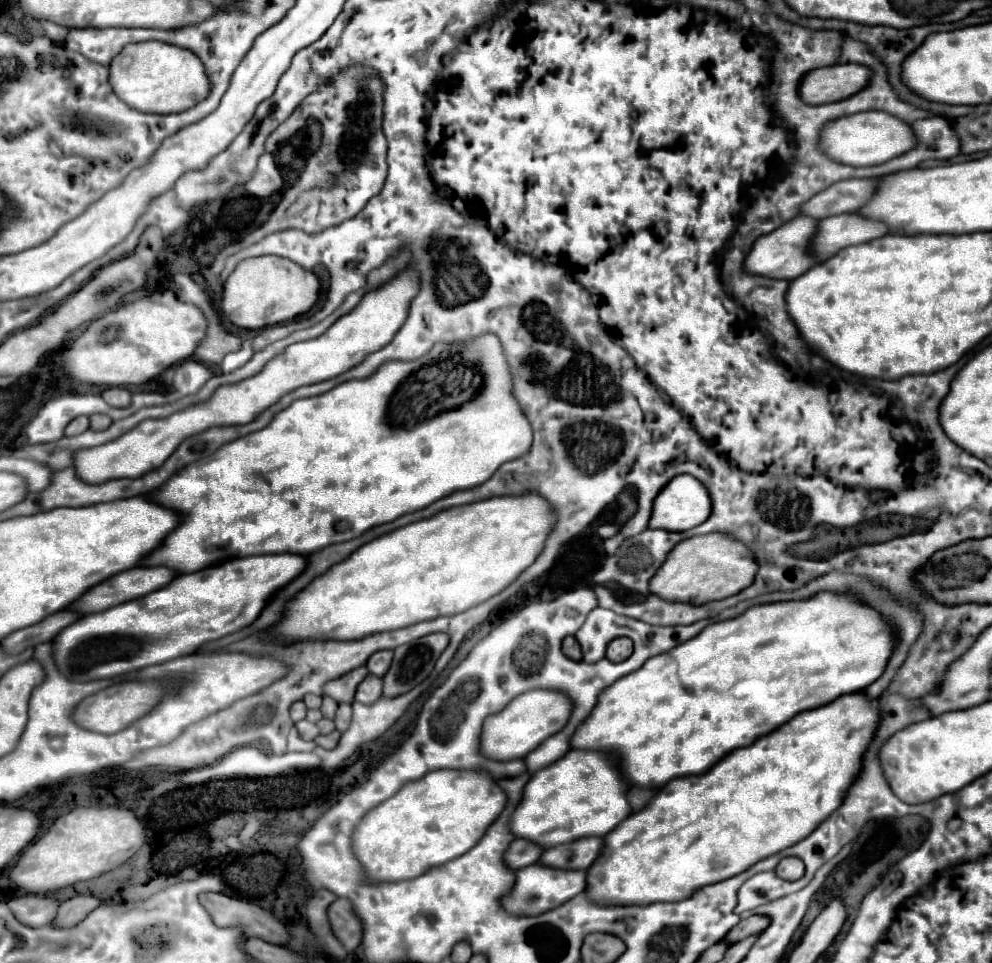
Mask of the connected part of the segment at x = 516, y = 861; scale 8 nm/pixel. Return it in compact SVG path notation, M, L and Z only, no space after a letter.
M515 840L505 852L505 862L513 870L521 870L539 860L539 852L545 852L545 848L535 848L535 844L527 844L527 840Z

